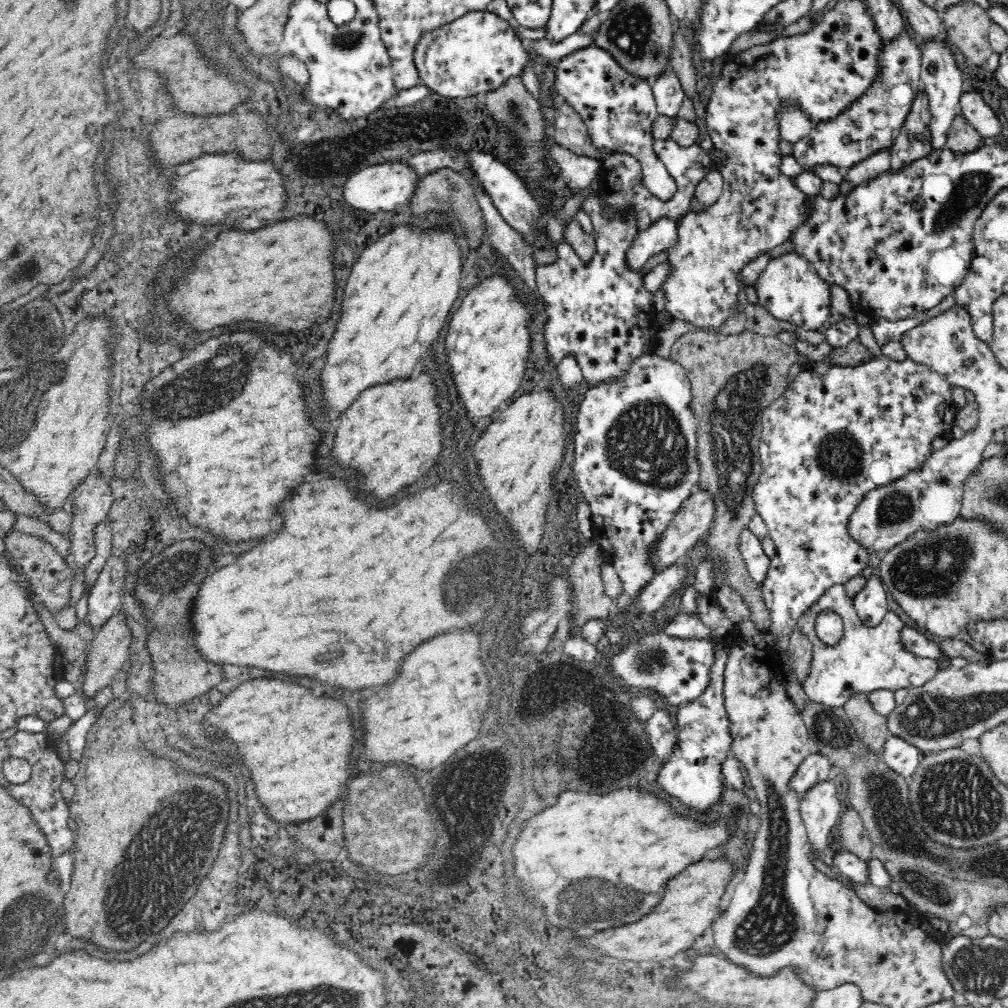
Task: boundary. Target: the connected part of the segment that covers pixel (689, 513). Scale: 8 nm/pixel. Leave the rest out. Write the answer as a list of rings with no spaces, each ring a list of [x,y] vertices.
[[[699,487],[691,494],[679,513],[676,513],[659,546],[658,557],[662,568],[685,556],[688,548],[695,549],[696,544],[715,524],[716,512],[718,505],[715,494],[707,487]]]

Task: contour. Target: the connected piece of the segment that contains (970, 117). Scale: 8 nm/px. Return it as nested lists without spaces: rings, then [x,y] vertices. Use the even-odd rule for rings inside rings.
[[[962,90],[958,100],[960,116],[972,125],[982,136],[995,137],[1000,132],[1001,121],[987,105],[981,94]]]

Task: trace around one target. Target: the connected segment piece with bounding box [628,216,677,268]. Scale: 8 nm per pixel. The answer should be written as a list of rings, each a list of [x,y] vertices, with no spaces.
[[[660,216],[648,227],[643,228],[628,253],[632,267],[642,267],[653,254],[670,250],[677,242],[676,220],[669,216]]]

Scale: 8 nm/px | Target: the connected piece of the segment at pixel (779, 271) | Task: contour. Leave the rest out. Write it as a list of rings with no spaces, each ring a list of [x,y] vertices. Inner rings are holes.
[[[788,252],[772,258],[768,265],[753,279],[758,305],[764,307],[778,320],[786,320],[802,330],[823,330],[830,316],[831,285],[812,265],[806,255]]]

